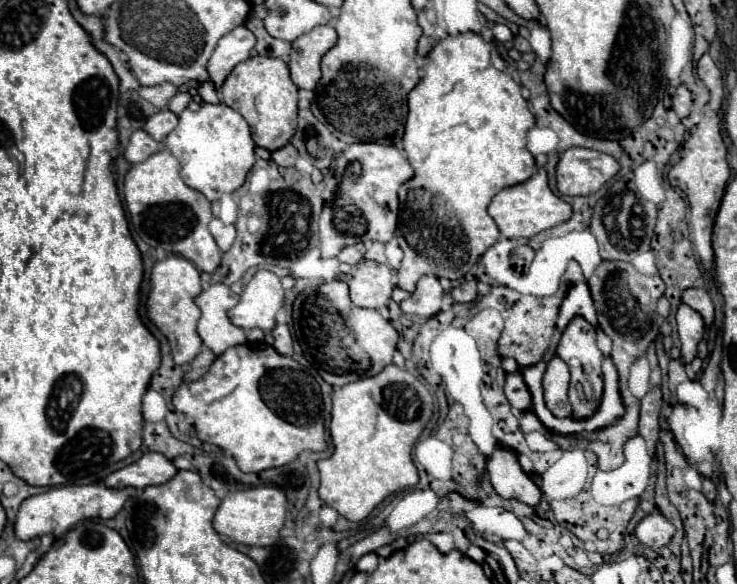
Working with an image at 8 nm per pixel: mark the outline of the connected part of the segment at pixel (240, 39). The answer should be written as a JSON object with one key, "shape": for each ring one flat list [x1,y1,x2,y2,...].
{"shape":[[244,25,232,29,228,35,224,35,218,41,218,45,208,61,208,73,210,73,210,79,216,85,216,89,222,87,224,79,238,63,242,63,250,57,250,51,254,49,254,45,256,45,256,37]]}

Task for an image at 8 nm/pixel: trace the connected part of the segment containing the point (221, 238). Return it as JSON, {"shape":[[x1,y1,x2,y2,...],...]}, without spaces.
{"shape":[[216,217,210,221,210,233,212,233,212,237,216,239,216,243,218,243,218,247,222,251,228,251,232,247,234,239,236,239,236,227,234,225,226,225]]}

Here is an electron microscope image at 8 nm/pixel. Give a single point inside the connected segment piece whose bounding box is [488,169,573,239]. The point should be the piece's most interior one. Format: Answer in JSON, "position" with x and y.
{"position":[523,210]}

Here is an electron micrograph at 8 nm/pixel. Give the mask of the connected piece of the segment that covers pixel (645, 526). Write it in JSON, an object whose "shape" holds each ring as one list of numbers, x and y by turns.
{"shape":[[656,509,638,523,634,535,638,537,638,541,642,545,646,545,650,549,660,549,670,543,672,535,674,535,674,525]]}

